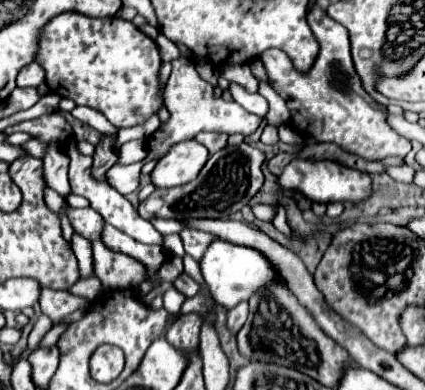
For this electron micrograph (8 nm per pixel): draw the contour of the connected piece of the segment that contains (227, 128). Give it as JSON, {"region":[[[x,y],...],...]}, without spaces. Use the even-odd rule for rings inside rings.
{"region":[[[179,57],[171,65],[173,65],[173,71],[171,71],[171,77],[169,77],[169,81],[165,85],[165,91],[163,91],[165,107],[169,109],[171,119],[167,123],[163,123],[149,137],[149,157],[145,159],[145,163],[151,161],[151,159],[157,159],[157,157],[163,157],[169,151],[171,145],[193,139],[201,131],[217,131],[217,133],[227,133],[227,135],[233,135],[233,133],[251,135],[259,127],[261,117],[245,111],[235,101],[225,101],[223,97],[215,97],[213,95],[213,85],[199,77],[191,59]]]}

